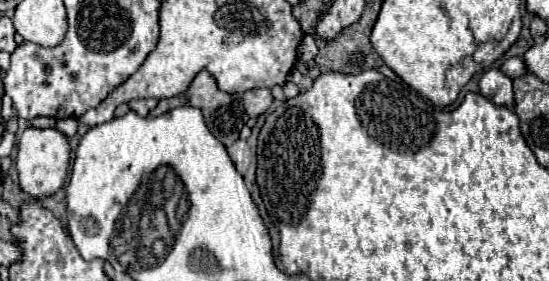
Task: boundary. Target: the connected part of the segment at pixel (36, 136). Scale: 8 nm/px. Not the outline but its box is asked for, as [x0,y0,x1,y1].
[17,128,69,200]

